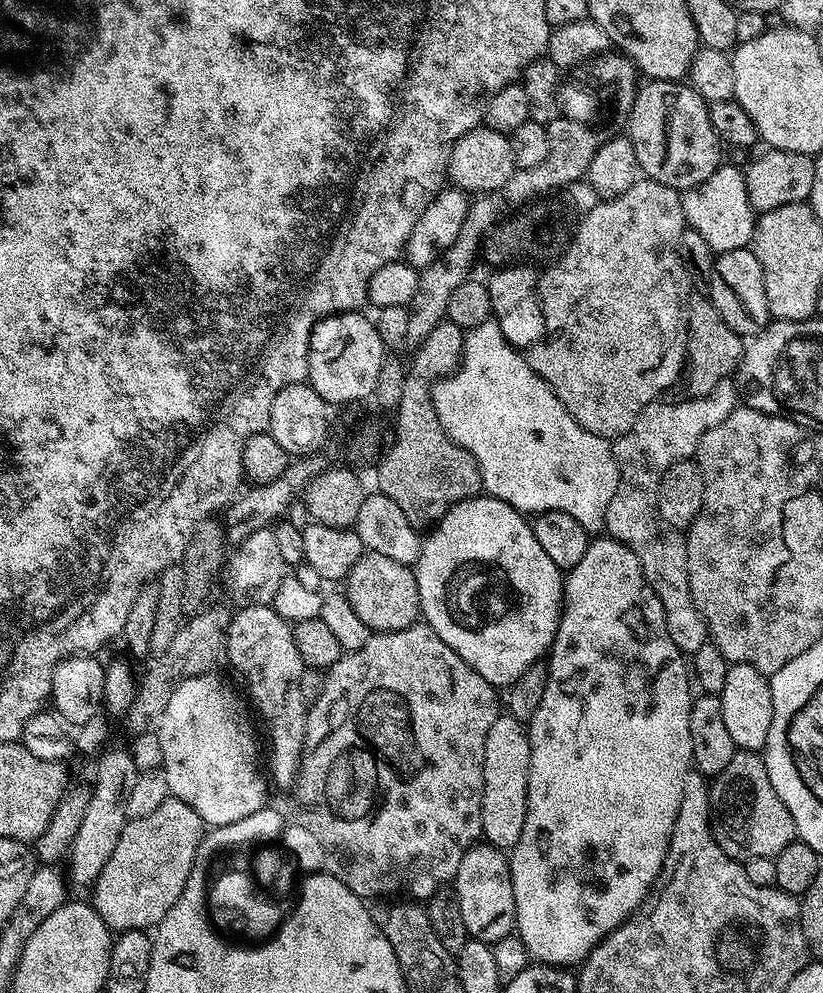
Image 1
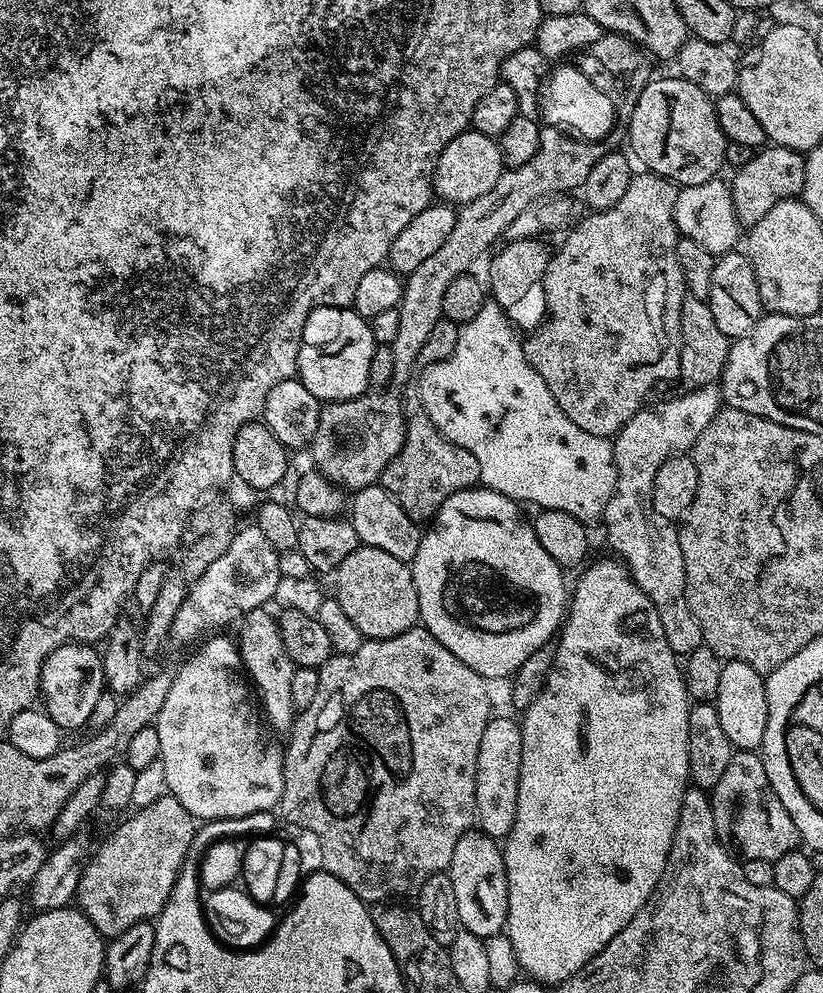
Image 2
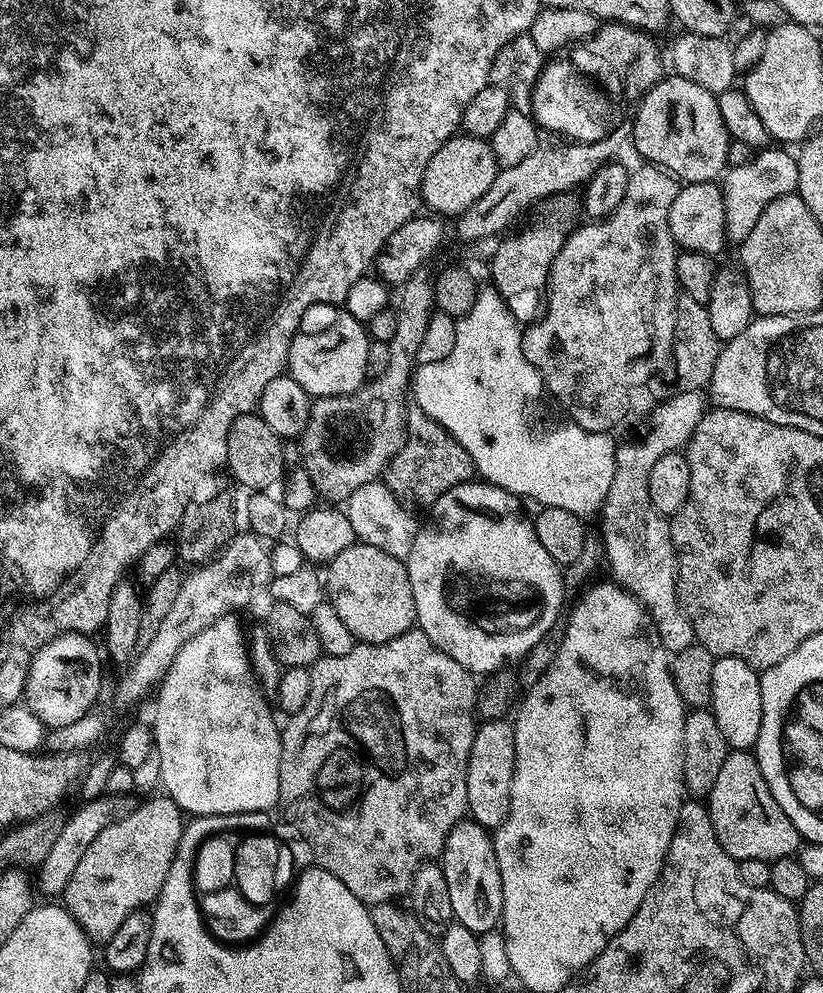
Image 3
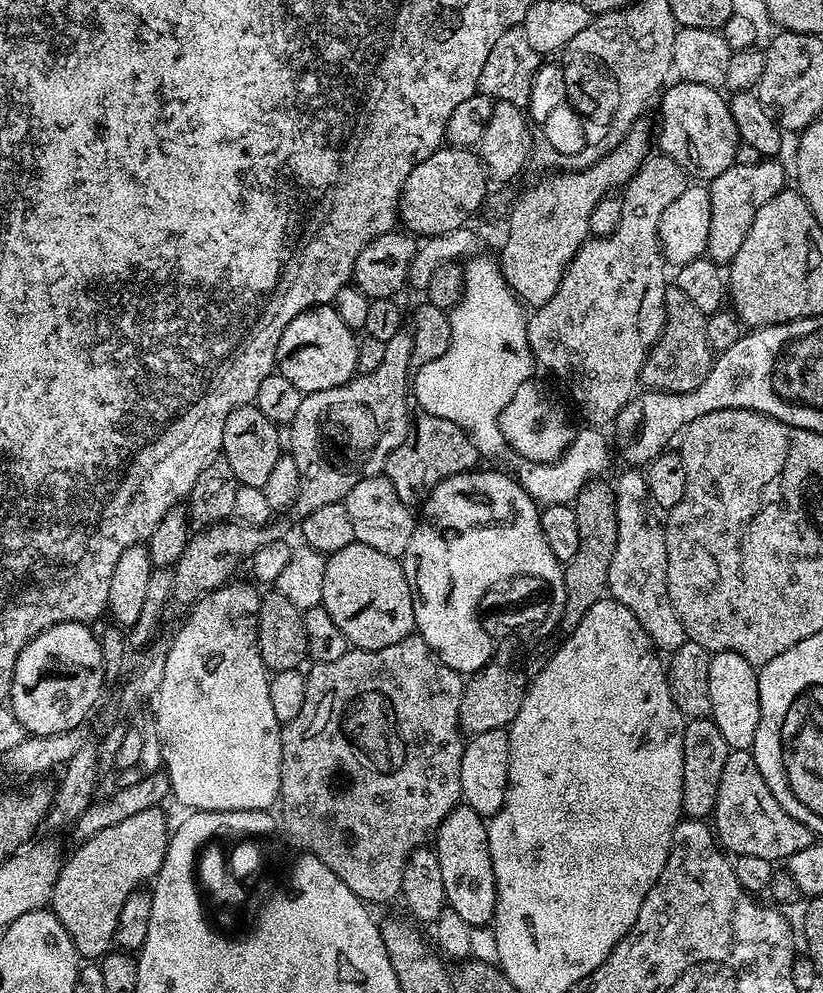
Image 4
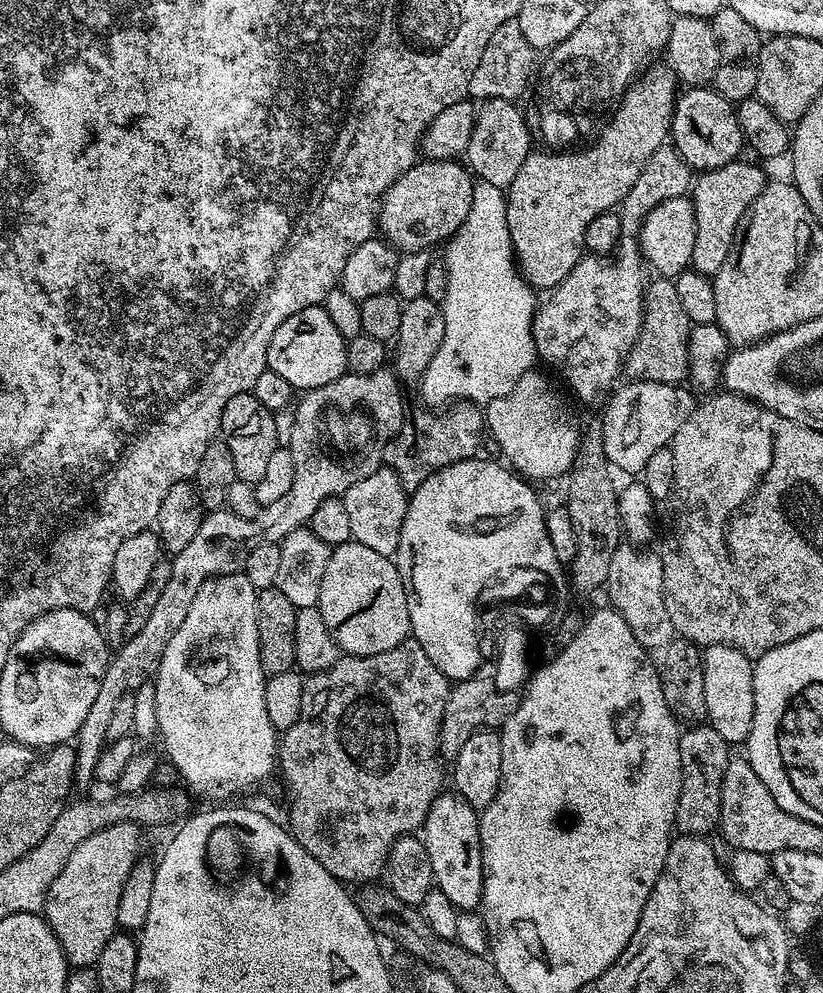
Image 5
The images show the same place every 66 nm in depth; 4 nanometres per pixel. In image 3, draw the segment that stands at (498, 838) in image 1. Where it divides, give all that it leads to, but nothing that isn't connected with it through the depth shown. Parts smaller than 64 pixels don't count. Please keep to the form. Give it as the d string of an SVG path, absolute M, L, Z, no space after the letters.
M508 718L485 720L476 729L470 746L470 762L466 762L467 815L483 828L495 830L510 814L510 786L514 786L514 723Z

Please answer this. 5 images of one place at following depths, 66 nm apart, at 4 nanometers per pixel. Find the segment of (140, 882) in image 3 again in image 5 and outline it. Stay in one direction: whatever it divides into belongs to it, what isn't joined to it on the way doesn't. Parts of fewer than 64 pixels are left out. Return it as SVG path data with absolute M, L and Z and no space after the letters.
M118 822L90 834L90 838L70 854L66 866L62 866L62 874L50 882L42 915L50 930L54 930L72 968L93 967L106 942L118 931L118 897L122 886L126 886L126 878L130 878L130 870L142 856L139 831L133 822Z

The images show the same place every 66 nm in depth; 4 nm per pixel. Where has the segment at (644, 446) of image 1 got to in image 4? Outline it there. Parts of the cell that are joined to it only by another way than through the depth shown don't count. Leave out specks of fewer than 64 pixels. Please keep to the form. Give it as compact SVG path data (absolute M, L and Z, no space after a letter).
M628 470L614 484L616 498L616 522L618 540L614 546L614 558L610 558L610 578L608 590L611 599L626 606L646 630L646 634L657 649L671 654L686 639L684 627L668 597L666 582L666 542L661 525L648 521L648 512L644 509L648 500L648 482L645 473L640 470Z

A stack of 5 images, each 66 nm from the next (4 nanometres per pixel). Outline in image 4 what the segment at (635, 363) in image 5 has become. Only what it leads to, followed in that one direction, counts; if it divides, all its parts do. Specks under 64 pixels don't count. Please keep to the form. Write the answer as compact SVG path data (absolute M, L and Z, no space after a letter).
M669 286L664 299L664 329L642 366L640 384L653 392L689 392L702 386L714 359L714 349L706 334L707 325L707 319L698 306L694 306L682 290Z

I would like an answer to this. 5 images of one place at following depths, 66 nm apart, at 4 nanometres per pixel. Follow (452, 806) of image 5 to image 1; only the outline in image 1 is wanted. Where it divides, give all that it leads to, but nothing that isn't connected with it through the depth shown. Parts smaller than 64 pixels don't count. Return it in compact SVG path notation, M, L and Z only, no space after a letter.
M477 842L468 848L462 862L458 862L454 891L462 922L471 939L494 945L513 935L516 927L514 886L510 878L508 856L501 849L487 842Z

